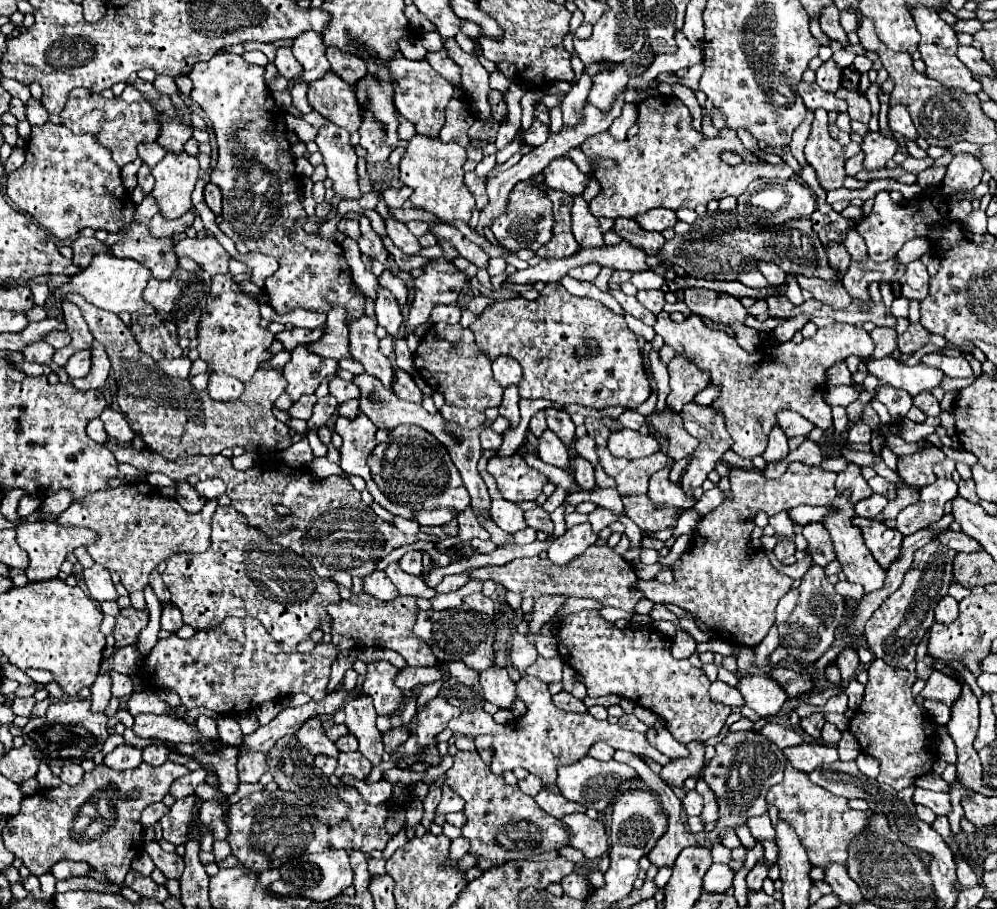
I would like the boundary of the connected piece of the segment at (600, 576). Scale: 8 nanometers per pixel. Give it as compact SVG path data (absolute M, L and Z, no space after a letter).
M591 545L583 555L575 557L567 565L553 565L549 559L541 557L521 557L513 559L507 565L501 567L479 567L471 573L471 577L487 581L499 581L503 587L507 587L513 593L519 593L521 597L575 597L575 599L595 599L603 607L617 607L627 611L629 615L635 613L635 605L643 599L643 593L633 587L639 577L635 575L635 569L629 561L625 561L621 555L617 555L607 545Z

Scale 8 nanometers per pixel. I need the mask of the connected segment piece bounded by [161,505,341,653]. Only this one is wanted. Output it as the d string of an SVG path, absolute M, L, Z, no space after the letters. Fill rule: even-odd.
M231 505L217 507L211 527L213 533L209 551L201 555L189 555L185 559L181 555L175 555L165 561L167 567L161 573L167 589L171 591L171 603L183 613L183 621L187 625L199 631L221 625L225 617L255 617L265 625L269 635L285 653L295 653L297 645L309 639L311 633L321 627L321 623L331 623L327 605L333 605L341 599L335 581L319 579L315 569L311 569L311 565L303 557L299 557L291 549L283 549L277 543L271 543L259 529L247 525L247 519Z

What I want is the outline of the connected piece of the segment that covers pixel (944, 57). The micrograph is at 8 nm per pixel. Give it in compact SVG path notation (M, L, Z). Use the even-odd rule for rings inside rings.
M917 5L913 7L913 17L917 23L917 31L921 33L921 41L919 41L919 51L921 51L921 59L927 65L925 75L939 81L941 85L947 87L955 87L955 89L963 89L965 93L979 93L981 91L981 83L973 77L973 73L959 61L957 57L957 35L953 31L953 27L949 27L945 21L941 21L939 13L935 9Z

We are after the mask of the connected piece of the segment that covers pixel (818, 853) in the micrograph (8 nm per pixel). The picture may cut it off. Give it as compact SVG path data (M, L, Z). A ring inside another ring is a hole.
M789 761L785 767L785 779L769 789L767 801L779 809L779 819L787 821L795 829L799 841L807 849L809 861L819 867L831 863L847 865L851 841L865 831L867 823L871 823L871 817L875 815L871 809L869 811L851 809L845 797L837 797L825 791L823 787L815 785L807 773L799 773L799 769L795 771L795 767Z

